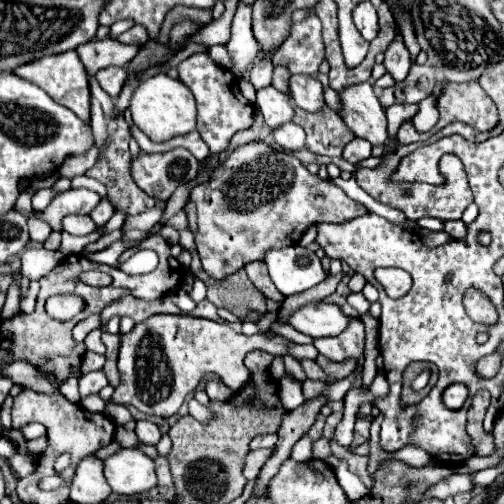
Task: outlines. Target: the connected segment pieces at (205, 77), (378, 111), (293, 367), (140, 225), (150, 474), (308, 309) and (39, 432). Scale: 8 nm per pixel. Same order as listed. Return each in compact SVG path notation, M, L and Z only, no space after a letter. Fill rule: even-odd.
M192 54L190 58L178 64L178 72L180 72L180 80L192 90L196 98L196 110L198 110L196 130L200 132L202 140L210 148L208 158L214 158L228 148L230 138L236 132L246 130L254 124L256 108L242 96L238 88L238 78L228 68L216 64L208 54Z
M370 82L348 86L340 90L338 96L340 118L356 136L370 144L384 144L388 140L384 108L380 106Z
M284 356L284 364L286 364L286 370L290 370L300 382L304 382L306 380L306 374L304 374L304 370L302 370L302 364L298 362L298 360L294 360L292 356Z
M164 204L162 206L154 206L154 208L150 208L148 212L142 212L142 214L138 214L138 216L128 216L128 220L126 220L126 224L124 224L124 232L128 232L128 230L132 230L132 228L138 228L138 230L150 230L154 224L158 224L160 222L160 216L162 216L162 212L164 212Z
M120 448L104 460L104 476L110 488L134 496L156 486L154 462L140 448Z
M326 302L304 304L286 316L286 322L292 328L310 338L336 336L348 326L348 320L352 318L344 316L336 304L326 304Z
M26 424L20 428L22 436L26 440L34 440L34 438L40 438L40 436L46 436L46 428L42 424Z

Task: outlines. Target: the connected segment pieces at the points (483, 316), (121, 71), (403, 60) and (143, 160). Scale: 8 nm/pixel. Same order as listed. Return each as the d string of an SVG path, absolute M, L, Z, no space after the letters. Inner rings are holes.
M468 288L466 290L466 294L464 294L464 308L466 308L468 316L472 316L472 320L478 322L478 324L490 326L490 324L496 324L496 320L498 320L496 308L490 302L490 298L484 292L476 290L476 288Z
M108 66L108 68L102 68L98 70L96 74L96 80L100 82L100 86L104 88L104 92L108 92L112 98L116 98L124 86L124 80L126 80L126 68L120 68L120 66Z
M396 26L396 38L394 38L392 44L388 46L388 50L384 52L384 66L386 66L386 72L388 72L396 82L402 82L402 80L408 76L410 64L412 64L412 62L410 62L408 50L406 50L406 46L404 46L400 28Z
M174 148L162 154L140 152L130 166L132 178L148 196L156 200L168 200L174 190L190 182L198 172L196 158L184 150Z

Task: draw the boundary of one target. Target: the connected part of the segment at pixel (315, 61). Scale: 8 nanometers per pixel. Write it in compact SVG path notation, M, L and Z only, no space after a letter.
M316 14L294 24L288 38L276 50L272 62L286 66L292 74L316 76L318 66L324 60L322 26Z

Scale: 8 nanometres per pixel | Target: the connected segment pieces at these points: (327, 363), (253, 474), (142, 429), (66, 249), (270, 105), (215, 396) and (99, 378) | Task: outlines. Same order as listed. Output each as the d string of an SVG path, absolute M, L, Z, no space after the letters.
M318 356L316 362L324 368L324 372L328 372L328 376L332 376L334 380L342 380L346 376L350 376L356 368L356 360L344 360L344 362L334 362L334 360L328 360L326 356Z
M258 449L250 451L250 454L246 456L246 466L244 466L244 476L248 480L256 480L258 478L258 472L262 470L262 464L269 459L272 455L270 449Z
M140 420L136 424L136 434L144 444L156 444L160 440L160 430L150 420Z
M96 228L96 230L94 230L92 234L88 234L88 236L72 236L72 234L68 234L68 232L62 232L60 252L62 252L64 256L82 254L82 250L84 250L88 244L96 242L102 234L104 234L104 228Z
M272 86L256 90L256 108L262 112L264 122L270 128L286 124L294 116L294 106L290 102L290 96Z
M210 380L206 382L206 392L210 400L228 400L228 396L233 396L234 392L225 384Z
M102 370L98 372L88 372L80 378L80 394L82 396L88 396L88 394L94 394L94 392L100 392L104 386L108 384L106 376Z

